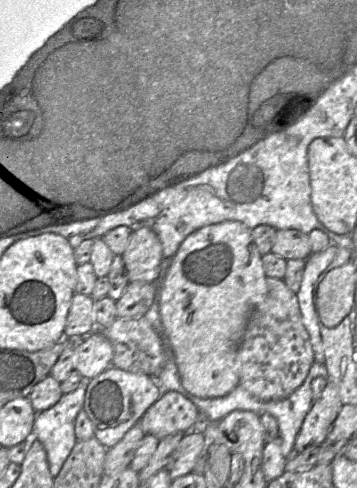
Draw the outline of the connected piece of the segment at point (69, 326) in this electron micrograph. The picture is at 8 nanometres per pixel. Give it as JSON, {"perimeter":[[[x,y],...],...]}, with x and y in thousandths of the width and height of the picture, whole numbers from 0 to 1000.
{"perimeter":[[[210,600],[188,648],[179,693],[232,695],[266,672],[263,613]]]}

